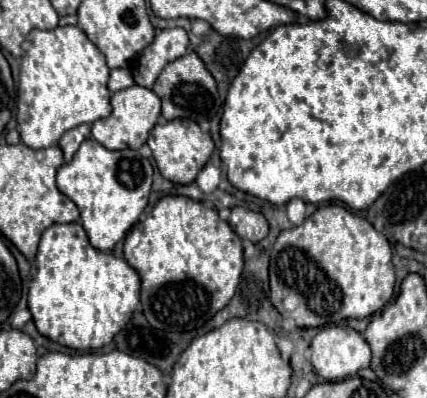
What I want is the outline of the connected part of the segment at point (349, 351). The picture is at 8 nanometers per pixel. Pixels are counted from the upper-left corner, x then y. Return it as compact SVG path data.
M348 326L322 328L314 336L310 350L314 372L328 382L350 378L370 366L370 346L362 334Z

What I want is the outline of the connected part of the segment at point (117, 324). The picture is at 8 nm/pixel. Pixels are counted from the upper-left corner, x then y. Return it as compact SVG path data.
M52 224L40 240L38 254L32 262L32 284L28 292L28 308L32 312L38 332L60 346L72 350L102 348L112 342L112 338L128 324L134 308L140 302L140 278L124 258L116 258L110 252L100 252L90 246L82 224Z

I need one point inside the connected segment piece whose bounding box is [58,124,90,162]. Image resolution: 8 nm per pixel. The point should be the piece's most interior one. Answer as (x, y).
(69, 143)

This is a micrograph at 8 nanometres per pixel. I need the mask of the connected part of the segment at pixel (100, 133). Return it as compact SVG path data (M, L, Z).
M134 84L126 90L114 92L110 104L112 104L112 114L92 124L92 138L108 150L124 150L124 148L138 150L148 140L150 130L160 118L160 98L150 88Z

